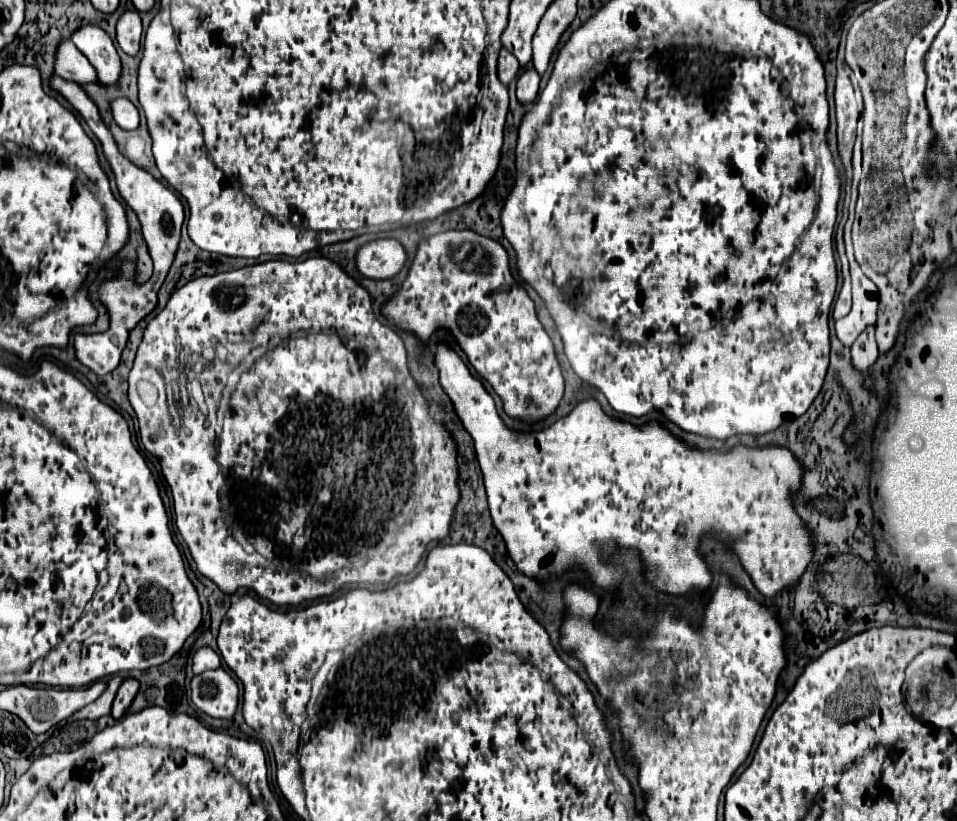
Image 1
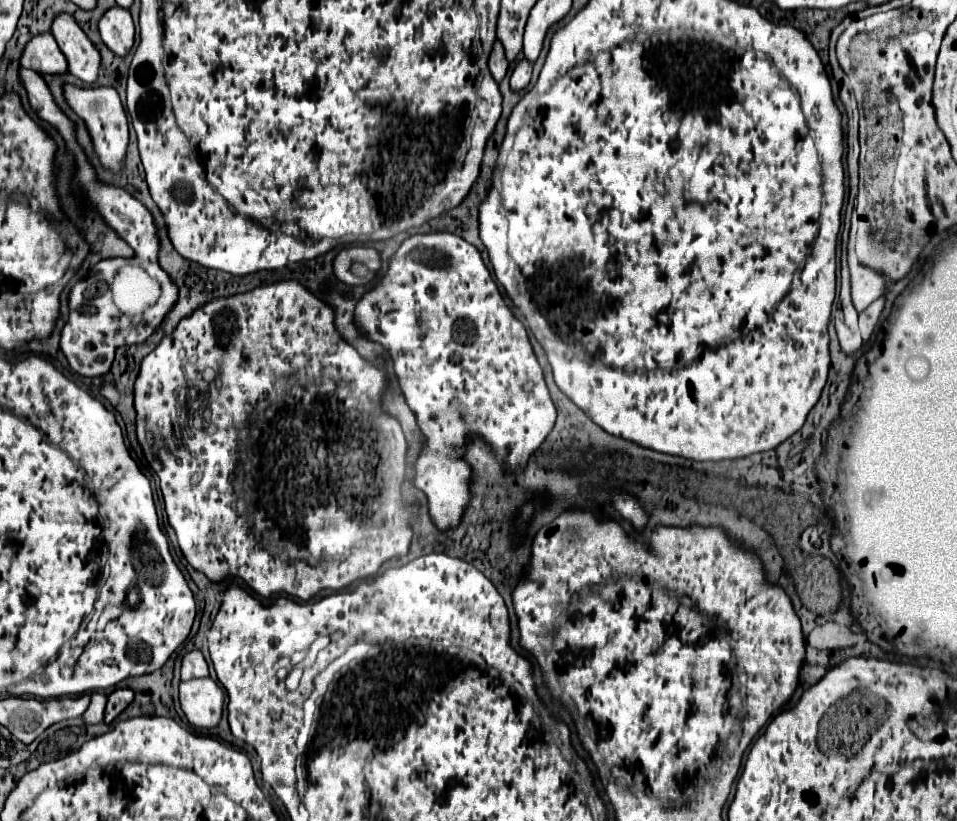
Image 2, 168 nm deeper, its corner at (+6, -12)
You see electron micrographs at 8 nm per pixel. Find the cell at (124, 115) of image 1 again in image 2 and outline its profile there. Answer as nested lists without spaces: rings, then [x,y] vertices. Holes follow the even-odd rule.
[[[63,84],[63,96],[69,108],[85,122],[85,128],[91,136],[93,150],[99,156],[99,162],[105,170],[111,174],[119,174],[123,168],[123,160],[127,154],[127,144],[129,144],[129,124],[127,116],[123,110],[123,104],[119,100],[119,94],[115,88],[107,86],[91,86],[91,88],[81,88],[75,84]]]

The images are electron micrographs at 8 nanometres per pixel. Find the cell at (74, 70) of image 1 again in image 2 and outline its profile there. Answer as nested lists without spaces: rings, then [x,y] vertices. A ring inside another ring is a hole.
[[[49,32],[37,34],[25,44],[25,48],[21,52],[21,66],[31,68],[39,74],[67,72],[67,60],[59,52],[59,46]]]

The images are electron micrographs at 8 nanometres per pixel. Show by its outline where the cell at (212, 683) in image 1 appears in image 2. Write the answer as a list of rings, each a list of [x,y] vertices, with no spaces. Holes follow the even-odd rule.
[[[195,678],[179,684],[179,704],[189,724],[213,728],[223,714],[223,690],[211,678]]]

